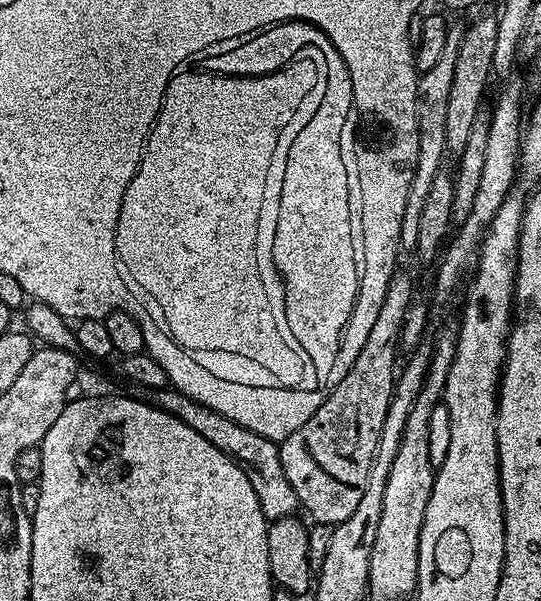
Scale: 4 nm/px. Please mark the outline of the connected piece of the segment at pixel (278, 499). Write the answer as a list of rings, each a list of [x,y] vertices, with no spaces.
[[[167,387],[157,390],[152,397],[153,404],[172,414],[176,419],[188,423],[192,431],[200,431],[212,447],[224,451],[248,475],[248,483],[252,483],[252,491],[256,491],[256,499],[260,499],[260,511],[264,511],[267,522],[273,523],[285,517],[295,516],[299,512],[298,496],[292,491],[292,483],[288,483],[288,475],[284,475],[284,463],[280,463],[280,448],[275,442],[264,439],[264,435],[256,435],[256,431],[248,431],[248,427],[240,427],[240,423],[232,423],[232,419],[224,419],[216,411],[188,399],[180,390]]]

